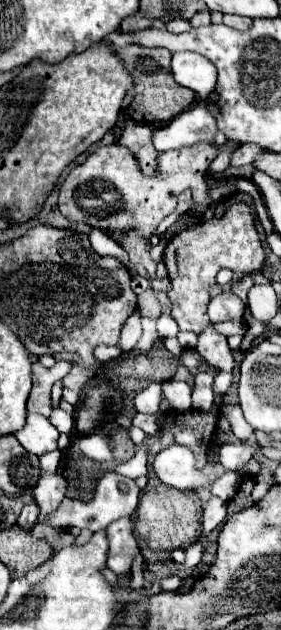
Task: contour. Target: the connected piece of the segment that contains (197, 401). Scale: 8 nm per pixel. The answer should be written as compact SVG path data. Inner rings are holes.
M194 387L194 391L192 391L192 409L194 409L194 411L208 413L208 411L212 409L212 401L214 401L212 389Z

